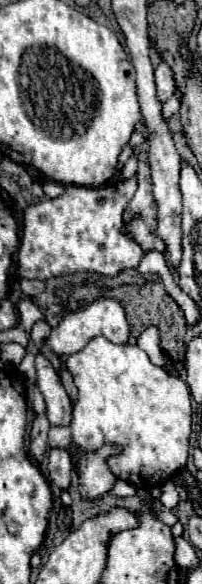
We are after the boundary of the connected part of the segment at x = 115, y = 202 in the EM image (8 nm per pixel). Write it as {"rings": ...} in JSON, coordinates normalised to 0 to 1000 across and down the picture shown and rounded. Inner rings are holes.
{"rings":[[[673,303],[653,307],[584,307],[564,317],[446,324],[446,320],[386,320],[386,317],[327,317],[317,330],[277,341],[218,341],[188,348],[158,348],[119,358],[119,392],[109,392],[109,413],[89,426],[89,467],[129,478],[257,478],[297,471],[347,467],[426,467],[455,464],[505,474],[574,474],[594,464],[673,461],[703,440],[733,433],[703,426],[663,406],[624,399],[624,375],[614,361],[663,337],[663,327],[683,320]]]}

